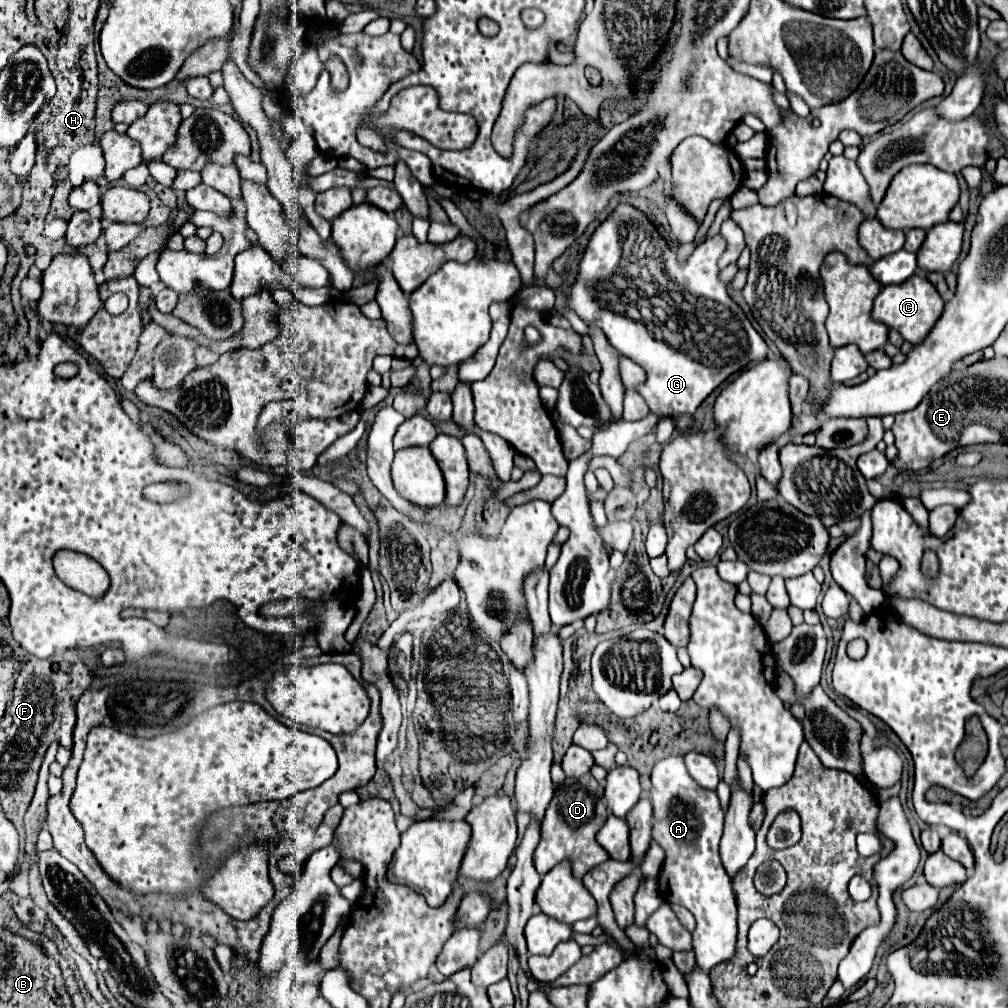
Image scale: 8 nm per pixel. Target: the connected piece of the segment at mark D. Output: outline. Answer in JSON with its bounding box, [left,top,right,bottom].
[536,780,610,878]

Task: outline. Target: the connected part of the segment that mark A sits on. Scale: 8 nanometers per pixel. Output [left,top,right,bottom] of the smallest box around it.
[650,756,738,970]

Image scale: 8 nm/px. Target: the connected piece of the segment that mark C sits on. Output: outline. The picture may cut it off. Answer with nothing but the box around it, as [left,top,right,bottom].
[872,274,944,344]

